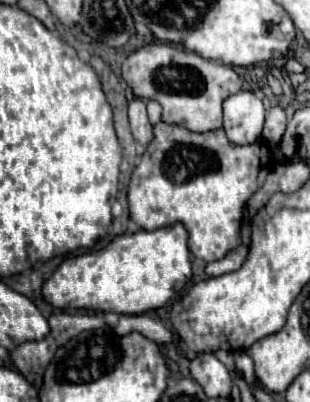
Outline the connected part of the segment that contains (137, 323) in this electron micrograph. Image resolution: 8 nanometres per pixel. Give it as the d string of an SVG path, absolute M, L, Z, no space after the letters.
M121 317L119 319L119 335L131 333L131 331L139 331L143 333L147 339L153 339L157 343L171 343L173 341L173 333L159 321L149 319L149 317Z

